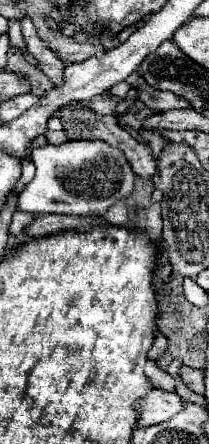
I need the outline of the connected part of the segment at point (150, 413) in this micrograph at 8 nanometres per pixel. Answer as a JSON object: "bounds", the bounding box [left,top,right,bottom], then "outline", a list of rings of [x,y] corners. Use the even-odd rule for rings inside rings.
{"bounds":[136,390,182,426],"outline":[[[150,390],[142,400],[136,402],[136,424],[138,426],[152,426],[158,422],[168,420],[170,416],[178,414],[182,410],[180,396],[168,394],[164,390]]]}

